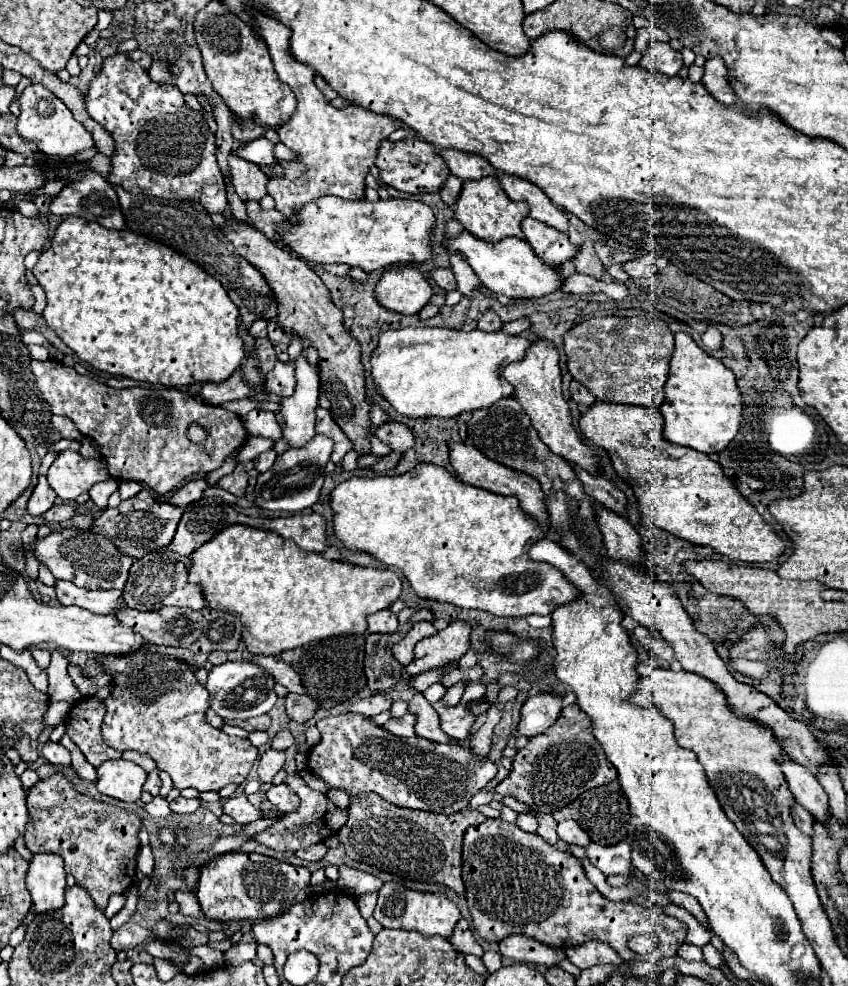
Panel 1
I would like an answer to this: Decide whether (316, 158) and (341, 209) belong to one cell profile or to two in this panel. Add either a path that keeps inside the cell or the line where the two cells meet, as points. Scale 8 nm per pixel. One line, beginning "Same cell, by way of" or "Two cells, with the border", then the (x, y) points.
Two cells, with the border (288, 222), (295, 220), (297, 213), (306, 204), (319, 200), (324, 196), (334, 195), (351, 201), (365, 199)

